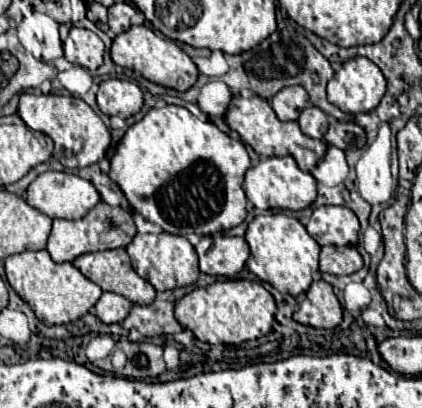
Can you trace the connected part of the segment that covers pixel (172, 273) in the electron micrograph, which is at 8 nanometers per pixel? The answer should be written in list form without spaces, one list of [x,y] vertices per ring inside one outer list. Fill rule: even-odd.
[[[137,233],[135,239],[127,245],[127,253],[131,257],[133,269],[143,279],[147,279],[157,291],[167,291],[167,289],[175,289],[175,287],[193,285],[199,277],[197,253],[195,253],[193,245],[181,235],[169,235],[169,233],[141,235],[141,233]]]

